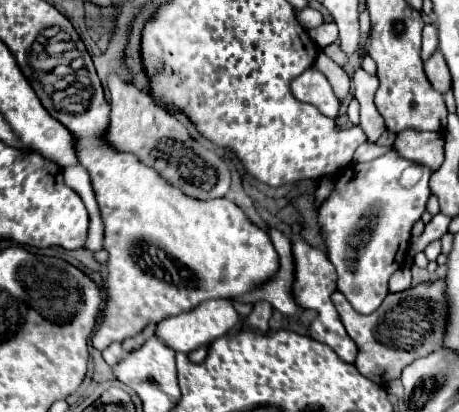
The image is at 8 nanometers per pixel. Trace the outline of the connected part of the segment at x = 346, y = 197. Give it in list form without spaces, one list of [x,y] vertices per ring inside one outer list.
[[[393,149],[369,163],[347,165],[337,173],[337,183],[319,211],[319,225],[329,249],[329,259],[339,275],[337,291],[341,291],[361,315],[373,313],[389,293],[387,281],[403,267],[411,227],[421,219],[431,193],[427,185],[429,169],[423,169],[413,187],[401,187],[399,177],[409,165],[413,163],[401,159]]]

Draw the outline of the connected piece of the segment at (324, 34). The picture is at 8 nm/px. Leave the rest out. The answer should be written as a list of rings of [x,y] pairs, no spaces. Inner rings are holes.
[[[323,23],[321,27],[309,31],[309,35],[313,37],[313,41],[315,41],[321,49],[327,47],[331,41],[337,39],[337,35],[333,35],[333,33],[337,33],[337,29],[335,29],[335,25],[333,25],[333,27],[331,27],[331,25],[333,25],[333,23]]]

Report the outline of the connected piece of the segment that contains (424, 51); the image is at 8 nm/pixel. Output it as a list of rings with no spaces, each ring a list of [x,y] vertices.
[[[425,25],[423,29],[423,47],[421,47],[421,57],[427,61],[435,51],[437,51],[437,25]]]

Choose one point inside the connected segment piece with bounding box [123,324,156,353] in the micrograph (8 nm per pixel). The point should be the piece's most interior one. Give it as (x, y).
(134, 343)

